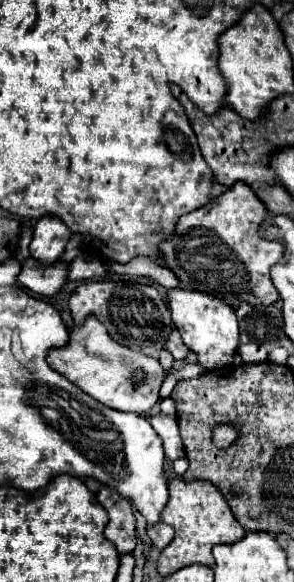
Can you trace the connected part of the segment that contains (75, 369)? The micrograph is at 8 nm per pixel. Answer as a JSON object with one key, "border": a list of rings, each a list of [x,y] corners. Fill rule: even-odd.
{"border":[[[88,317],[84,325],[74,327],[68,345],[48,353],[48,365],[106,407],[138,415],[150,413],[160,401],[160,385],[166,375],[156,359],[112,341],[96,317]]]}

